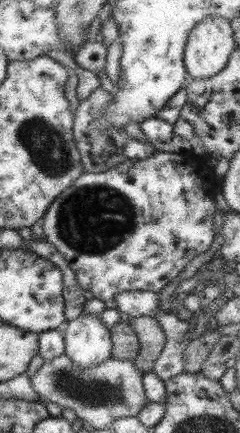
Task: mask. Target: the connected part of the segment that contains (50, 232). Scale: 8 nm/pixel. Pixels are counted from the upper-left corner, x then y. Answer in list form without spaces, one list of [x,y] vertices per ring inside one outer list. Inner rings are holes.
[[[153,152],[149,157],[142,160],[130,160],[125,158],[121,163],[114,165],[111,169],[103,170],[99,173],[82,172],[82,175],[73,181],[71,186],[61,192],[55,198],[45,211],[43,219],[42,232],[43,238],[55,247],[57,253],[65,259],[65,265],[75,274],[75,281],[83,291],[90,291],[95,299],[105,301],[111,299],[116,293],[131,290],[152,291],[158,293],[167,283],[173,282],[175,277],[183,271],[183,267],[199,253],[207,251],[209,245],[213,243],[213,215],[214,195],[216,187],[214,184],[213,169],[206,163],[206,157],[198,158],[193,153],[176,152]]]

